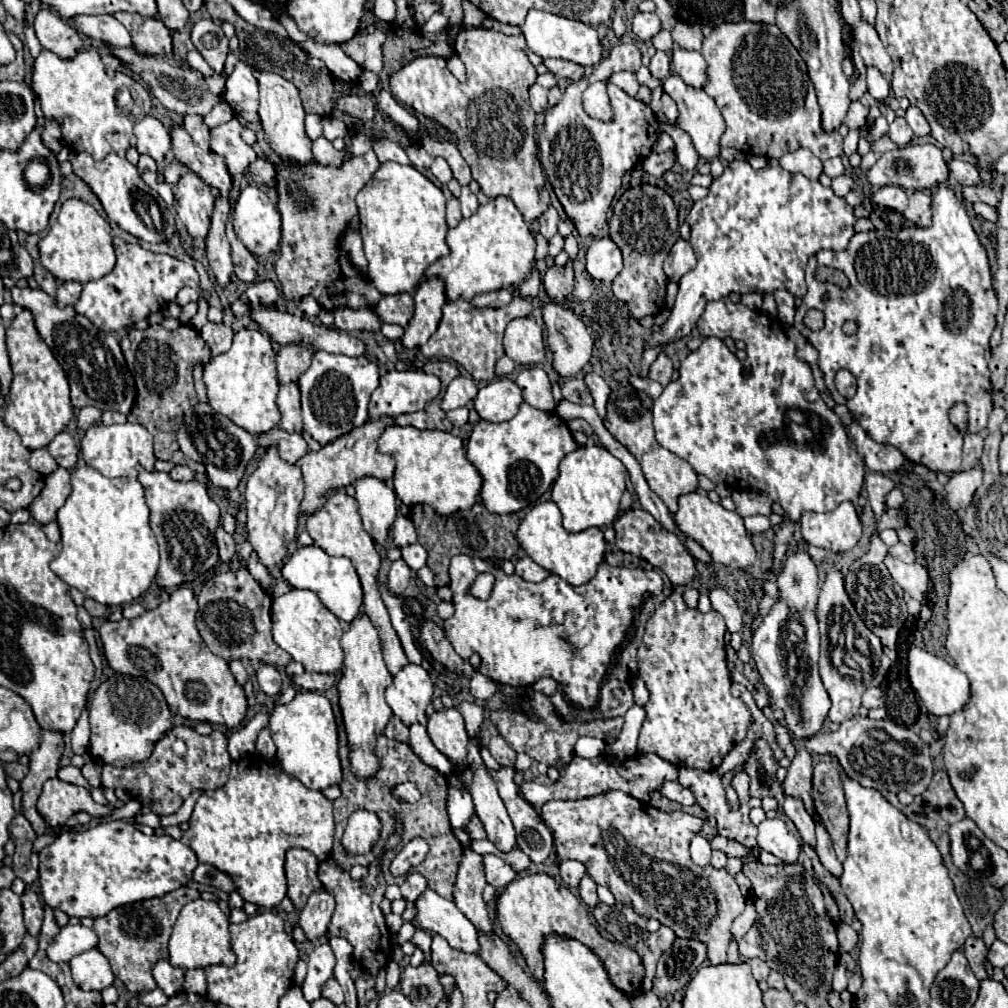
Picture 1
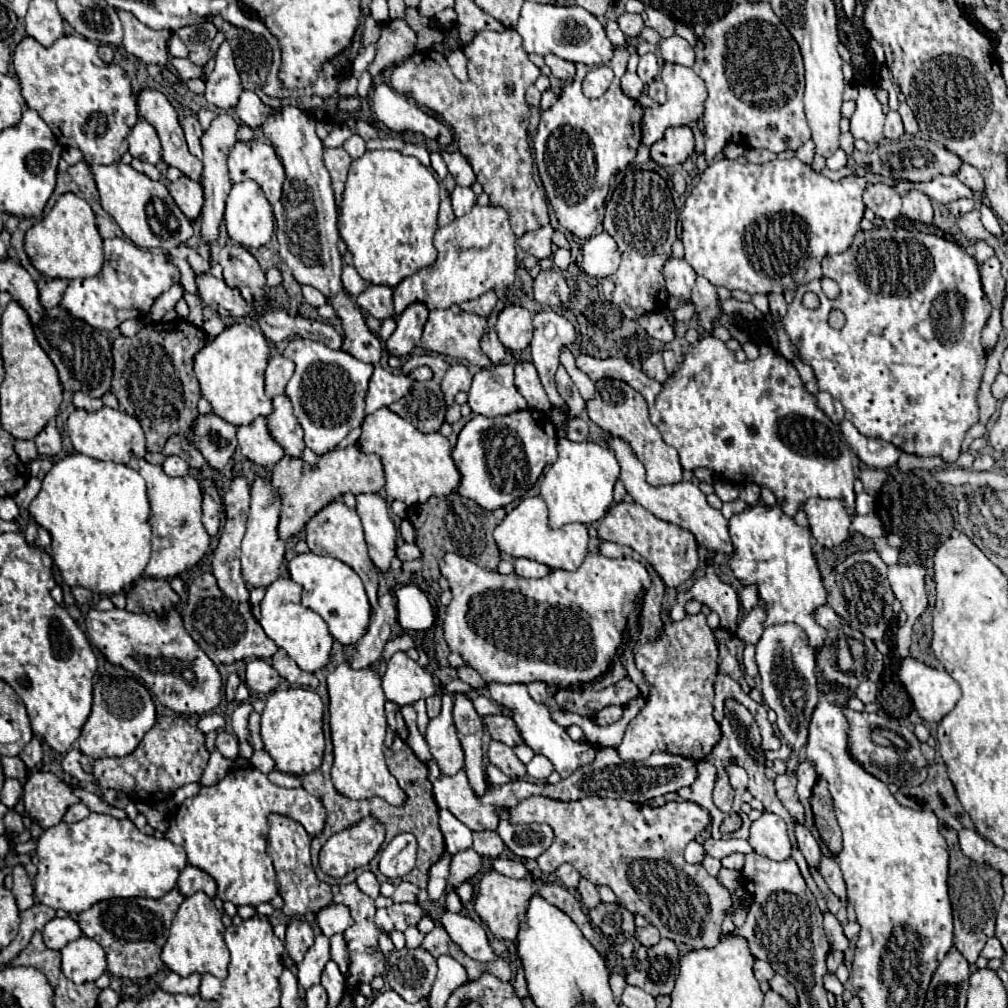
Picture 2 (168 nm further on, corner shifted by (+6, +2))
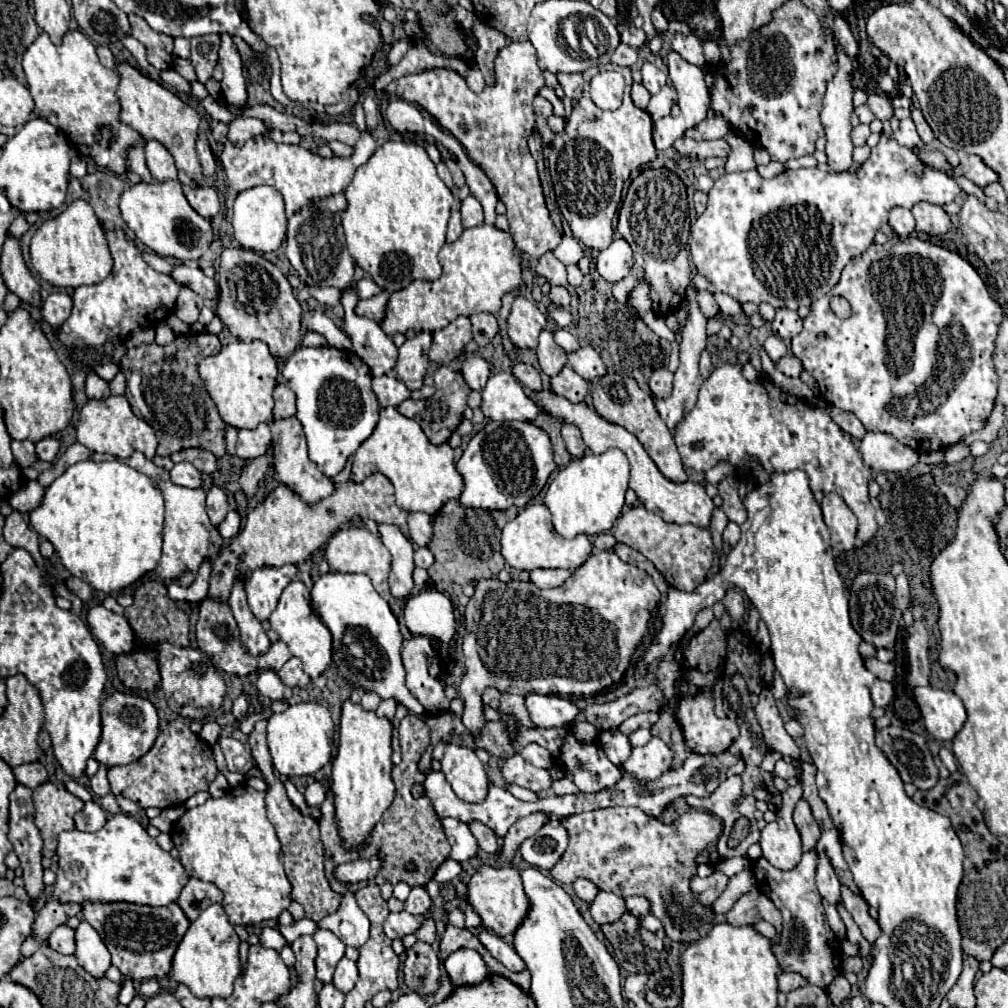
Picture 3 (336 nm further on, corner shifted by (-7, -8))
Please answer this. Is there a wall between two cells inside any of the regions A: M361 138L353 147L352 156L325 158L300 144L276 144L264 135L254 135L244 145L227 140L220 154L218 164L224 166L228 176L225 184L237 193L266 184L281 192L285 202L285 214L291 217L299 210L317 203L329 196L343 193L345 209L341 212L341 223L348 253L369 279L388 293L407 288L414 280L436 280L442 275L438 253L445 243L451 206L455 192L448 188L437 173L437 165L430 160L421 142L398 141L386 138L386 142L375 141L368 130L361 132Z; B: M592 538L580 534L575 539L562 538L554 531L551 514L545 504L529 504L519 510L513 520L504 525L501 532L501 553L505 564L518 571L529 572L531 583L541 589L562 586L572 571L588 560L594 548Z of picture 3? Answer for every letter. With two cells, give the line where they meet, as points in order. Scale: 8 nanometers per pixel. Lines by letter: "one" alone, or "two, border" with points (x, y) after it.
A: two, border (379, 143), (375, 150), (352, 174), (351, 179), (343, 187), (343, 192)
B: two, border (571, 571), (561, 567), (537, 567), (529, 572)

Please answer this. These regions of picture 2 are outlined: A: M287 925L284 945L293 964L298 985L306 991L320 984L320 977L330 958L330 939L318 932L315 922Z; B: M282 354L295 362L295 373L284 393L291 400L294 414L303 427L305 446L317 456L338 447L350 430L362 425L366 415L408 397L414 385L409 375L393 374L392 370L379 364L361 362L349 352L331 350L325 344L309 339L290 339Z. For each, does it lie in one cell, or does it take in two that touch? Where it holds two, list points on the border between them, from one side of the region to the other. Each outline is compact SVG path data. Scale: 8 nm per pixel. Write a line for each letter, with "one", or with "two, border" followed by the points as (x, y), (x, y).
A: two, border (317, 931), (312, 944), (306, 950), (300, 962), (295, 965)
B: two, border (374, 365), (365, 395), (364, 412), (366, 414)

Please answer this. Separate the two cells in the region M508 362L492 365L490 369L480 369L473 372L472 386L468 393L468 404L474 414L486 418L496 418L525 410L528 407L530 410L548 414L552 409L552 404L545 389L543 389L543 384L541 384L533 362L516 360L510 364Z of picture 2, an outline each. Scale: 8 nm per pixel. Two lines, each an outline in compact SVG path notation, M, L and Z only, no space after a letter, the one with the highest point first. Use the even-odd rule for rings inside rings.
M515 360L514 384L524 401L527 401L527 407L530 410L548 414L552 409L552 404L543 389L533 362Z
M508 362L473 372L468 404L475 415L496 418L528 408L514 384L515 362Z

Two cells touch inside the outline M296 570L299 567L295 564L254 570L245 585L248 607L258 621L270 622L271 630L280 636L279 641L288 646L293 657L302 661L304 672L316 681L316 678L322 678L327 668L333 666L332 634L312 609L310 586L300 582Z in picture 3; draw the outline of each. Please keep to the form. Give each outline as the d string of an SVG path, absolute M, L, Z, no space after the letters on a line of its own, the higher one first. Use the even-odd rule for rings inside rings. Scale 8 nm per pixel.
M286 564L278 568L262 567L252 572L245 589L248 607L258 621L269 621L284 588L298 578L296 570L299 570L297 565Z
M300 577L296 578L282 592L278 599L278 605L270 615L269 622L271 630L275 630L284 642L293 657L299 658L303 664L303 670L313 681L322 678L327 668L333 666L332 662L332 634L328 627L322 622L320 616L316 615L311 606L310 586L304 586L300 582Z

